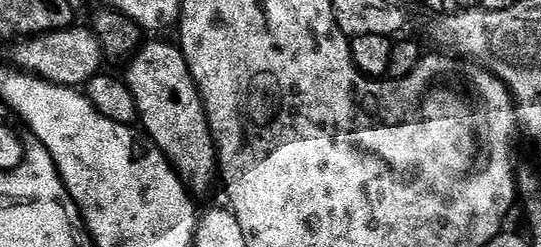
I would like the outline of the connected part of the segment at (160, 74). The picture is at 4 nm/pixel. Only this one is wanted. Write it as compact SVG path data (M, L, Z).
M153 41L139 49L123 81L129 89L145 89L145 101L141 101L141 108L137 110L140 124L145 124L150 137L148 140L177 170L186 189L194 194L205 193L212 187L213 180L216 182L219 177L217 146L213 144L205 104L201 101L201 92L193 81L185 56L176 44L168 45L165 41Z

